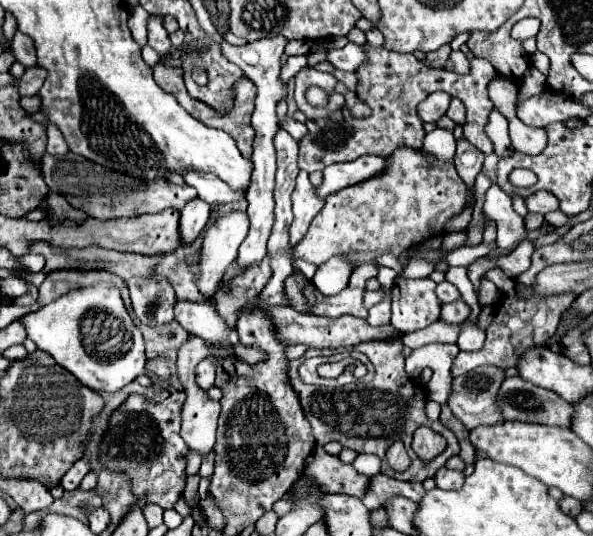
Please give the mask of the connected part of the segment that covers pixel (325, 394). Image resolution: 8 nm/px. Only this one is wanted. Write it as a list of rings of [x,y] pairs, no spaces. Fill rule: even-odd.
[[[396,337],[392,341],[368,341],[368,343],[360,343],[352,347],[354,351],[364,353],[376,369],[374,379],[366,385],[362,383],[362,385],[346,385],[346,387],[340,387],[340,389],[326,389],[326,387],[316,387],[316,385],[302,383],[302,379],[298,377],[298,367],[304,359],[315,356],[331,356],[337,352],[336,348],[309,349],[303,357],[290,361],[292,369],[288,369],[288,373],[290,373],[292,387],[300,395],[302,409],[304,409],[306,417],[310,419],[310,425],[314,427],[314,435],[316,435],[318,445],[338,441],[338,443],[342,443],[342,447],[354,449],[356,453],[374,453],[382,459],[382,473],[384,475],[390,475],[390,477],[400,479],[400,481],[424,483],[426,479],[434,477],[436,471],[440,467],[444,467],[450,457],[456,457],[460,453],[460,445],[458,445],[456,435],[450,435],[450,431],[448,431],[448,451],[444,451],[432,463],[420,461],[416,457],[416,453],[412,451],[412,447],[410,447],[412,435],[420,425],[426,423],[426,427],[432,427],[438,433],[442,433],[444,427],[442,427],[440,421],[430,421],[426,417],[426,413],[424,413],[426,393],[424,393],[424,389],[420,389],[416,379],[410,379],[406,375],[402,347],[404,347],[402,337]],[[372,391],[374,391],[374,395],[372,395]],[[396,431],[398,431],[398,435],[396,435]],[[396,439],[400,439],[406,445],[408,455],[412,459],[410,467],[404,473],[394,471],[386,463],[386,451]]]

